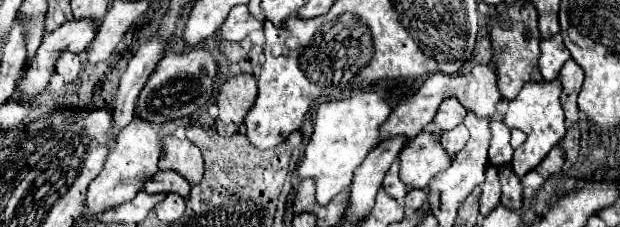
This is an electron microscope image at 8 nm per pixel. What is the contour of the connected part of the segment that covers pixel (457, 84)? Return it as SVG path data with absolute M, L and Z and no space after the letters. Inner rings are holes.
M476 65L470 75L442 75L442 73L432 73L422 83L422 87L410 99L406 99L404 103L400 103L390 113L390 117L380 125L380 141L396 137L396 135L402 135L406 139L416 137L434 119L434 113L436 113L438 105L448 95L456 95L458 101L468 111L472 111L476 117L492 119L496 115L496 103L502 99L500 91L498 91L498 85L496 85L496 69L494 69L494 65Z

